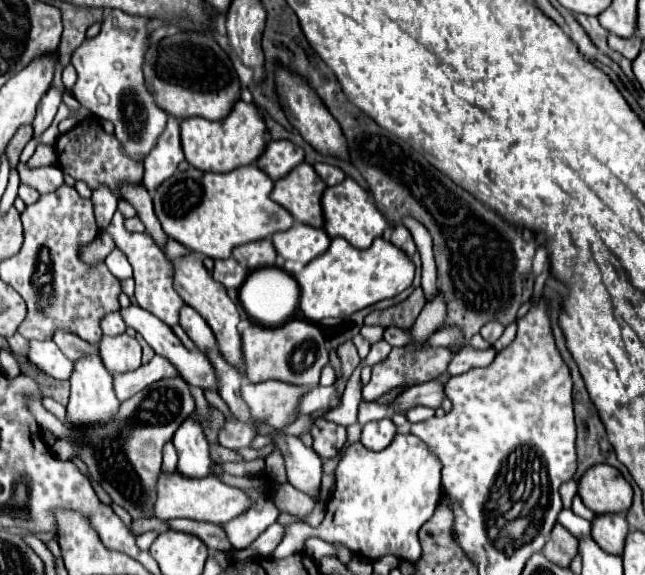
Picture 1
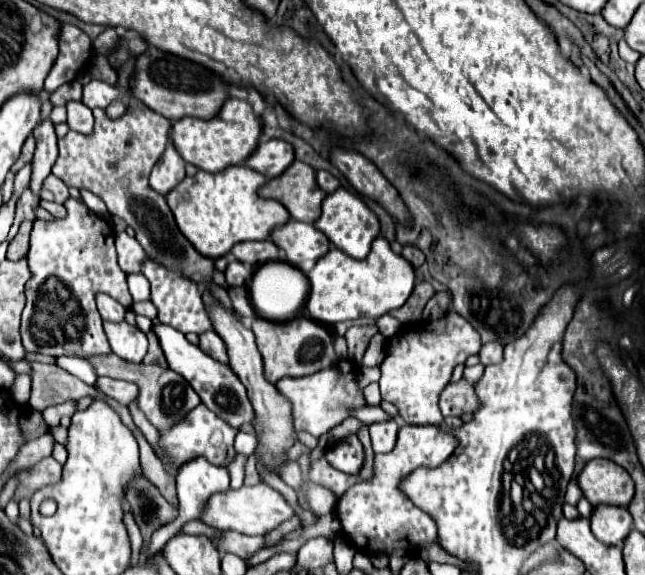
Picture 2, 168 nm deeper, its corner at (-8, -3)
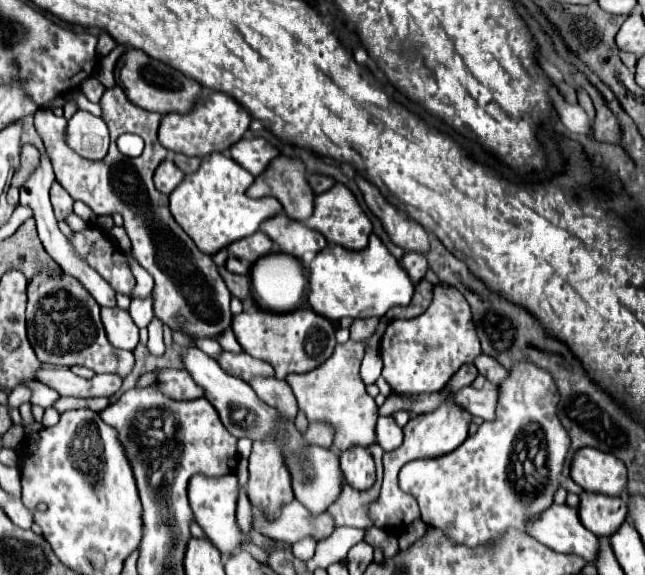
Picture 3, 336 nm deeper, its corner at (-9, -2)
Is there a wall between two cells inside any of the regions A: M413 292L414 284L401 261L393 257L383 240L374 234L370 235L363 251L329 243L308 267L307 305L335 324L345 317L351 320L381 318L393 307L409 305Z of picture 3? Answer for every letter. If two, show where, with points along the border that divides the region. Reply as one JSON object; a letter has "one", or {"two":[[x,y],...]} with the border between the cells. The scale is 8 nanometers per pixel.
{"A":"one"}

